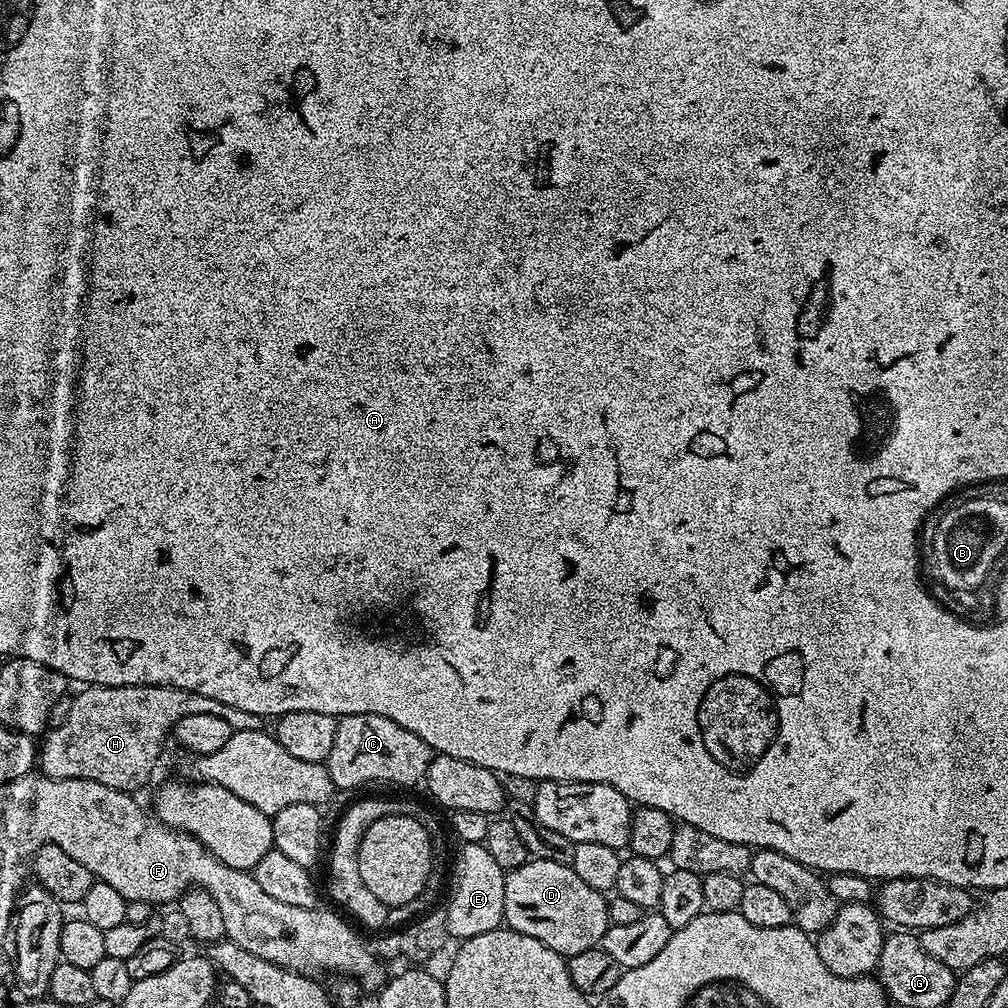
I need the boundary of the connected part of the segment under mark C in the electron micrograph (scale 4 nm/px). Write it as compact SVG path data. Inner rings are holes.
M354 714L339 717L334 747L330 750L326 767L333 789L360 788L367 780L381 780L384 784L417 784L424 779L433 758L433 750L418 734L410 734L398 722L378 714Z

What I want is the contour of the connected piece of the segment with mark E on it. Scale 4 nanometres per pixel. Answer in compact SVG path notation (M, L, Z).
M460 844L460 853L456 856L456 885L452 888L452 897L446 901L448 913L446 926L453 941L463 942L478 938L490 930L504 924L504 907L506 906L506 870L482 844Z

